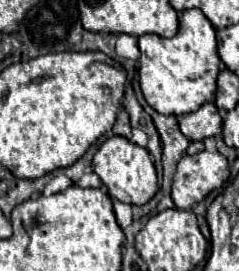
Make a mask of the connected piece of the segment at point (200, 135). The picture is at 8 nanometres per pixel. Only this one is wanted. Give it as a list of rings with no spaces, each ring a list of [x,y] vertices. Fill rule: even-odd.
[[[204,104],[196,112],[184,114],[178,122],[182,134],[188,140],[204,140],[222,132],[222,118],[214,104]]]

